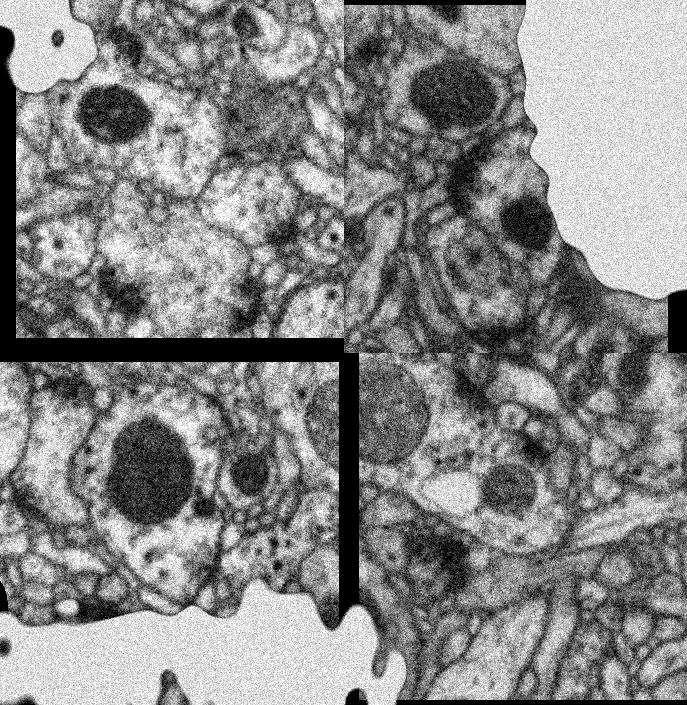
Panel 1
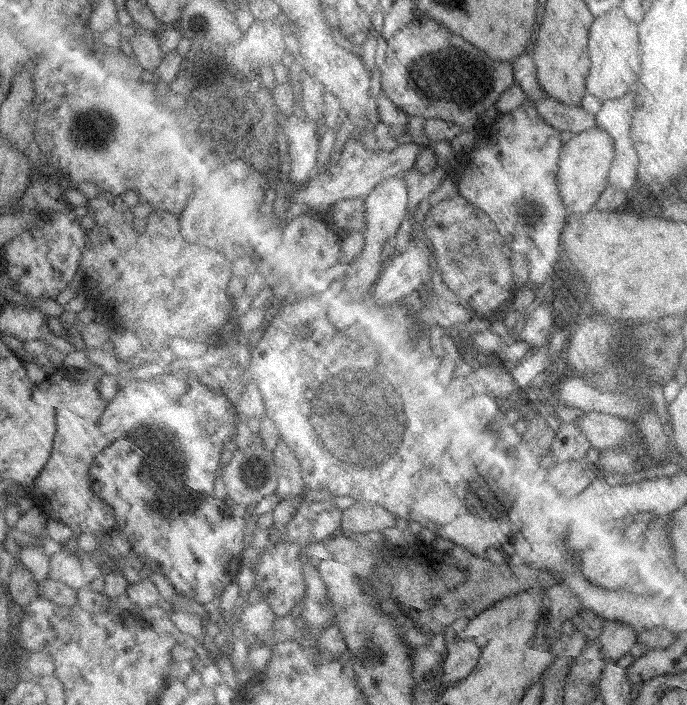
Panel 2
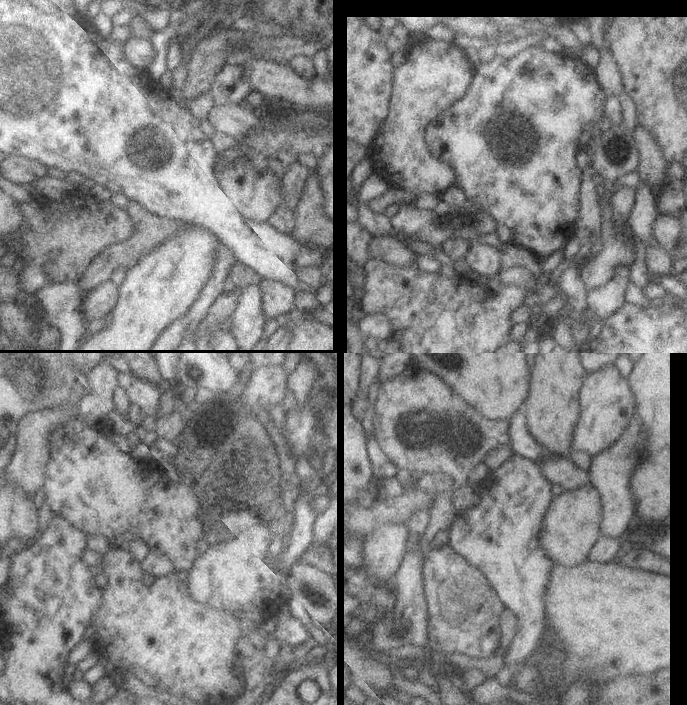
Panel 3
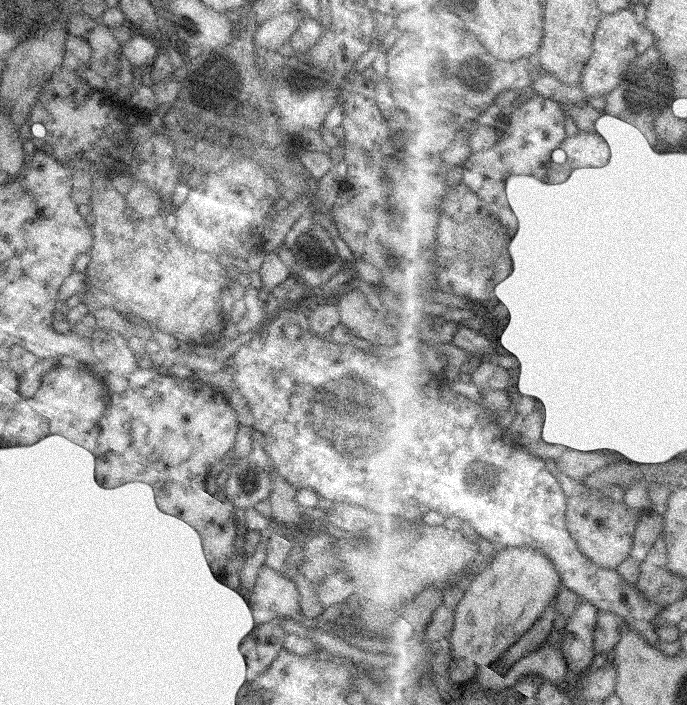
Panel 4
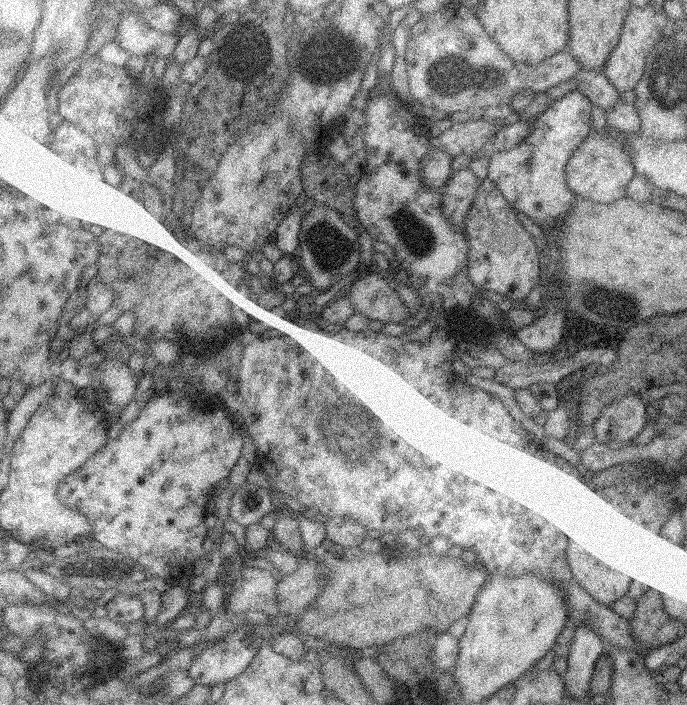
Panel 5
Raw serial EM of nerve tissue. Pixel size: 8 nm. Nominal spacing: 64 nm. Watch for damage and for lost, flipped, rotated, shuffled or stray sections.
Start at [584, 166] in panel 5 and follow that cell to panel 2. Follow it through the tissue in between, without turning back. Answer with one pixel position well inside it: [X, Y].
[583, 165]

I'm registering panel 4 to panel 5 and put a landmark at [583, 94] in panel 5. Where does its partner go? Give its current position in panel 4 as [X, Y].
[555, 100]

